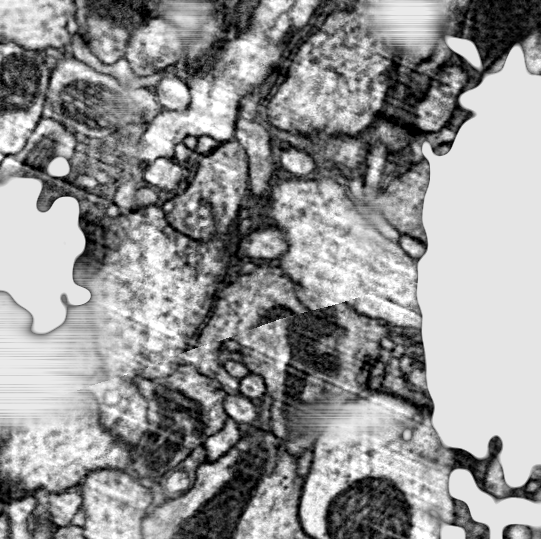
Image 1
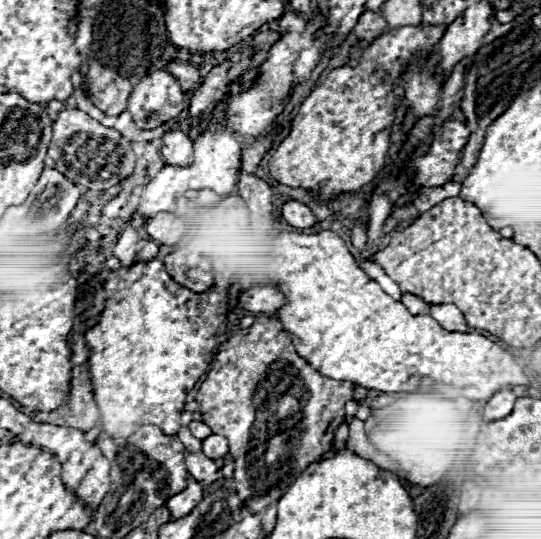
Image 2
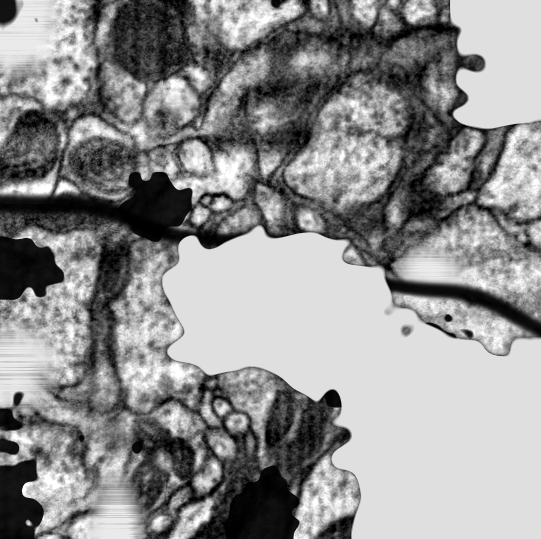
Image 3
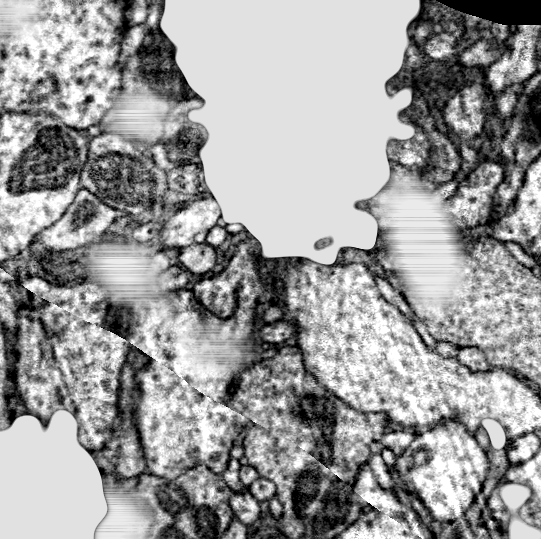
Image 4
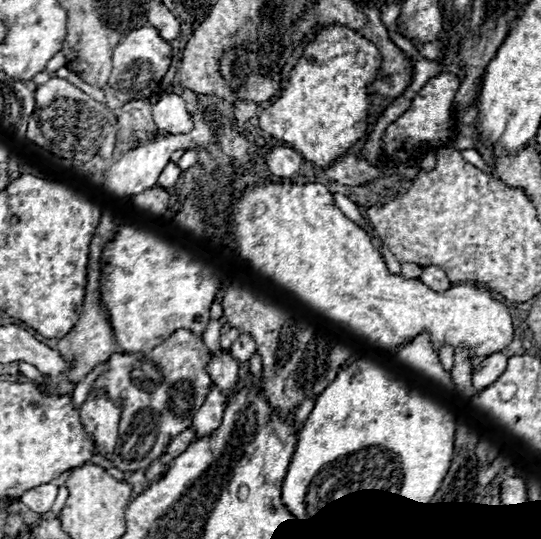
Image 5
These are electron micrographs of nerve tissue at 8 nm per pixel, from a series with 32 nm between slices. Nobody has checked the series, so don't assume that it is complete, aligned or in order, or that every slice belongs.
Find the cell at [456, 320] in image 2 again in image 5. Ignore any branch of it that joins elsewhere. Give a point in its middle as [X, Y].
[434, 277]

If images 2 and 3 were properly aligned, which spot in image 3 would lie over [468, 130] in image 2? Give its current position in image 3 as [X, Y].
[485, 136]

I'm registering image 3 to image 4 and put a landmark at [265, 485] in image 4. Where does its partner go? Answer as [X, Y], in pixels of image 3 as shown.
[239, 417]

